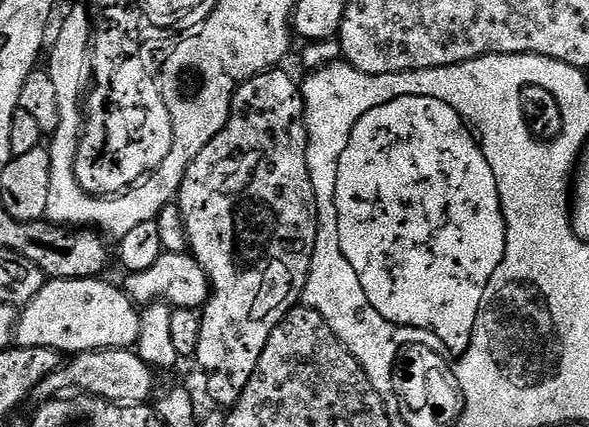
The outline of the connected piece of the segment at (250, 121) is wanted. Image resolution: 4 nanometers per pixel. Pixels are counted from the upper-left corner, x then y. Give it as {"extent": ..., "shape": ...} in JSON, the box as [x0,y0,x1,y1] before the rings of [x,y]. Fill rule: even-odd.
{"extent":[176,67,318,407],"shape":[[[282,67],[268,69],[265,73],[248,79],[234,92],[229,123],[224,131],[220,131],[220,135],[216,135],[216,139],[212,139],[212,143],[208,143],[208,147],[204,147],[204,151],[200,151],[200,155],[196,155],[196,159],[192,159],[176,198],[176,204],[184,215],[184,227],[188,231],[189,252],[200,263],[200,267],[204,267],[210,280],[210,298],[200,310],[202,326],[196,365],[207,372],[209,392],[218,407],[232,407],[240,399],[240,395],[244,395],[244,387],[248,387],[248,379],[252,379],[252,371],[256,371],[256,363],[260,363],[260,355],[264,355],[264,343],[268,343],[268,335],[272,335],[274,328],[302,301],[308,271],[312,267],[312,251],[316,247],[318,208],[306,158],[306,108],[301,84],[297,80],[294,82],[293,75],[284,70]]]}

